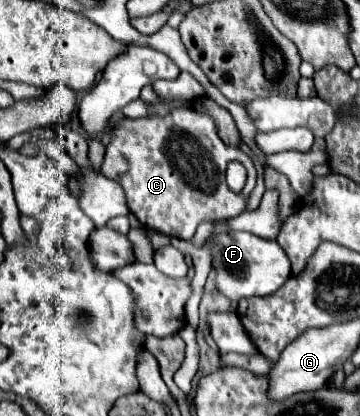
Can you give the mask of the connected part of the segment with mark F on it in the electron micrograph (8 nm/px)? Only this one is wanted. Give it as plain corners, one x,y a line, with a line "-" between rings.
231,232
211,236
205,244
211,246
211,268
215,270
217,292
229,298
229,302
237,304
241,298
267,296
281,288
291,274
291,262
275,240
265,240
247,232

